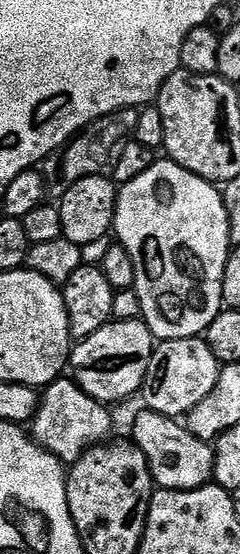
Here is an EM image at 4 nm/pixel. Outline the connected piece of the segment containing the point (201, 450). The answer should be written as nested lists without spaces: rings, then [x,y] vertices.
[[[142,411],[135,417],[135,437],[133,443],[145,455],[151,468],[152,482],[160,489],[199,489],[212,480],[215,471],[215,450],[210,444],[187,430],[186,424],[176,418],[166,417],[160,413]]]

